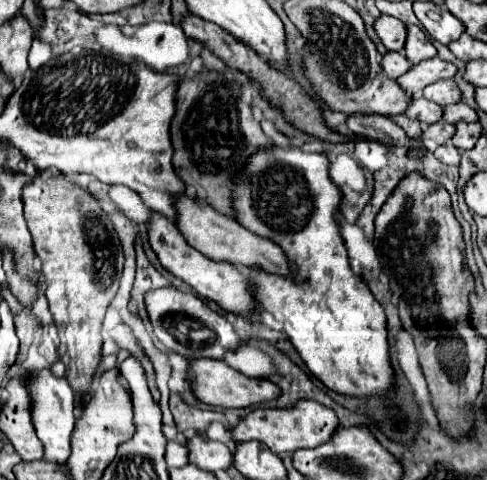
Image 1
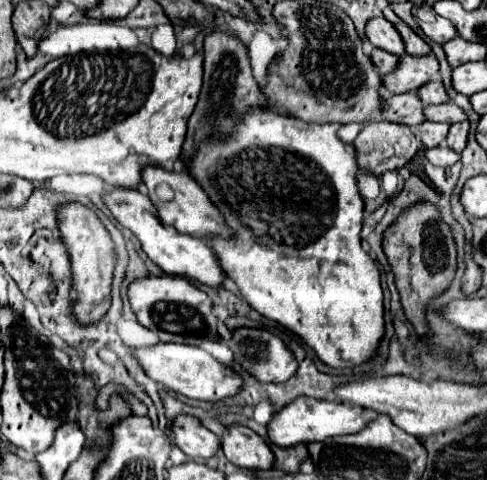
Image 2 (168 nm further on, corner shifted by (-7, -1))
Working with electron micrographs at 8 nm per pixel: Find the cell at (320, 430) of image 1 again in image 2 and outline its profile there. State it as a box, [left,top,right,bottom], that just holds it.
[268,397,366,447]

